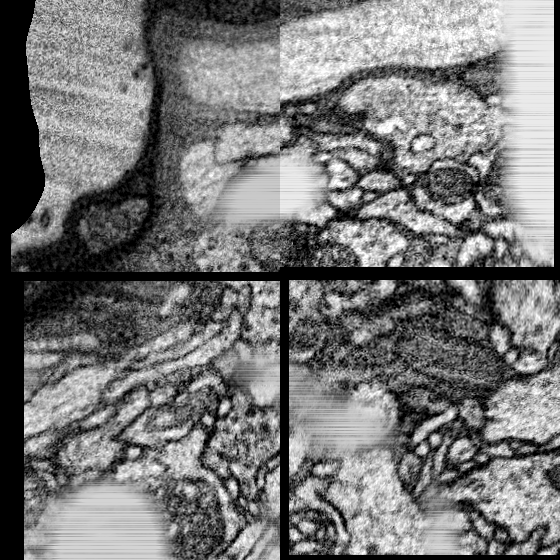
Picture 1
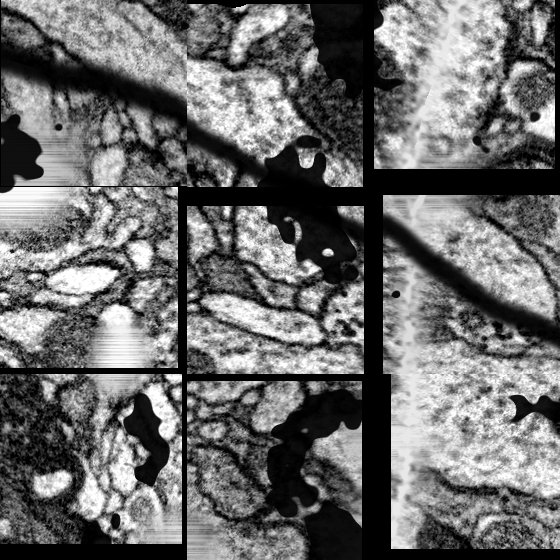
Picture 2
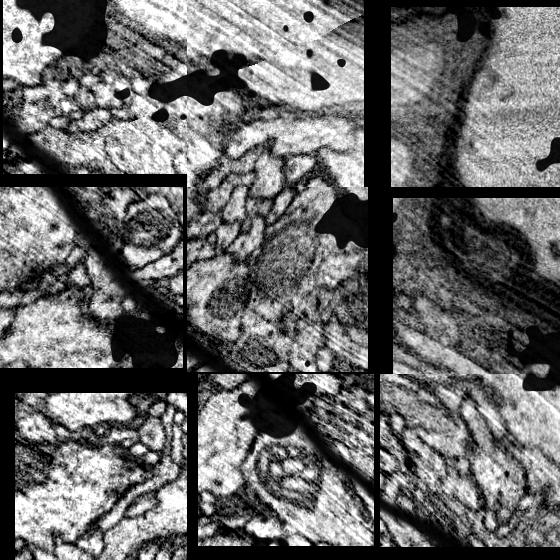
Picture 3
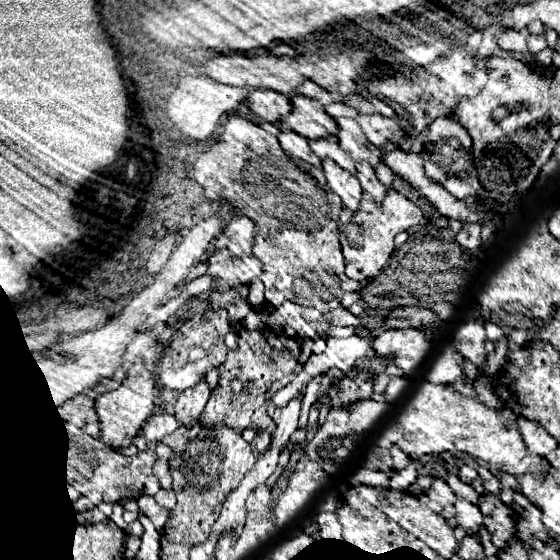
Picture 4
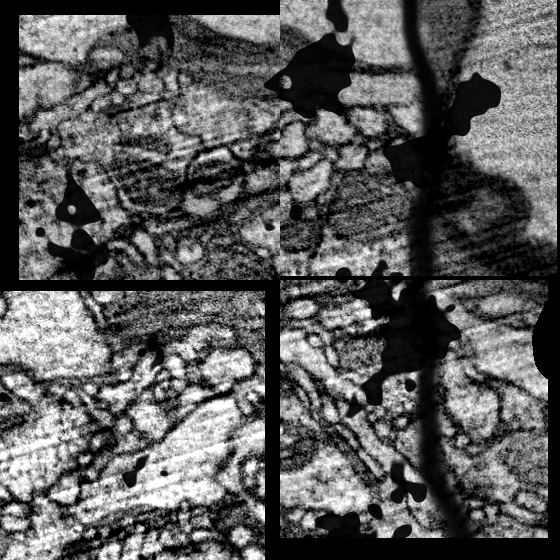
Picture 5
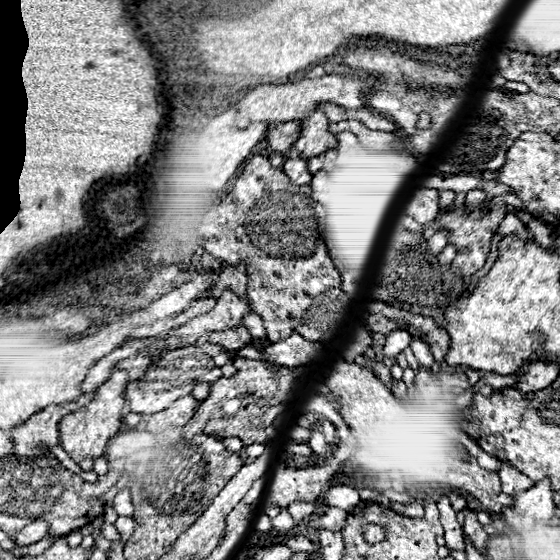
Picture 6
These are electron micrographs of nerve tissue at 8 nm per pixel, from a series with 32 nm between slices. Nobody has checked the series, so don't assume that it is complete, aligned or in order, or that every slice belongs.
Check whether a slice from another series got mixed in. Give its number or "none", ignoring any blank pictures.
2

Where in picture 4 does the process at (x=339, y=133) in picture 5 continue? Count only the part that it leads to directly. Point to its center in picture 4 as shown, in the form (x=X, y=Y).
(x=312, y=122)

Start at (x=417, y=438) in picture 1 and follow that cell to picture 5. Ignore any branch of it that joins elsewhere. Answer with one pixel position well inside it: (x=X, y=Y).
(x=173, y=364)

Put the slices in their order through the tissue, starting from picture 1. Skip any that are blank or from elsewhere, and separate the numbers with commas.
1, 3, 6, 5, 4

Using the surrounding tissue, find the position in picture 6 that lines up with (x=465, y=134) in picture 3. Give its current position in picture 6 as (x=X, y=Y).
(x=148, y=105)

